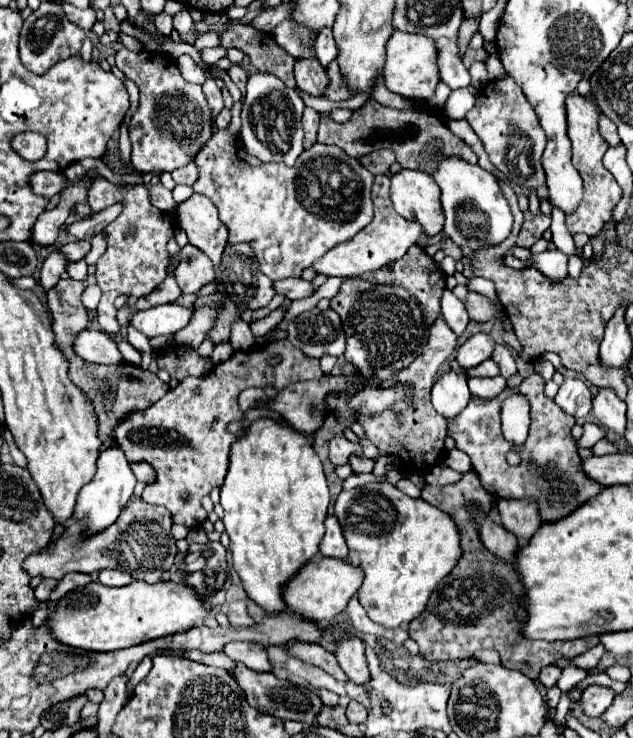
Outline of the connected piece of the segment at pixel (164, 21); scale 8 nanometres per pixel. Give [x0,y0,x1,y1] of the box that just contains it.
[155,13,173,35]

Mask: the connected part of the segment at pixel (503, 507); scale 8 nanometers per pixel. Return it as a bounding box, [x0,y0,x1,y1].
[497,499,541,543]

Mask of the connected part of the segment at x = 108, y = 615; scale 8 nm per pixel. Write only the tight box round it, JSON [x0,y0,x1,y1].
[49,581,213,651]

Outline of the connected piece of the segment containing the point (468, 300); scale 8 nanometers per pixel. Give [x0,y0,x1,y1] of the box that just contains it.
[453,285,499,321]

